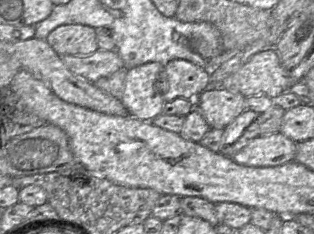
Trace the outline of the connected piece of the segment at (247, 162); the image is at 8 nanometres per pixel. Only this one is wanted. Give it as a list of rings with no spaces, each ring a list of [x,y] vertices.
[[[281,132],[253,138],[232,159],[244,166],[273,167],[295,160],[296,142]]]

